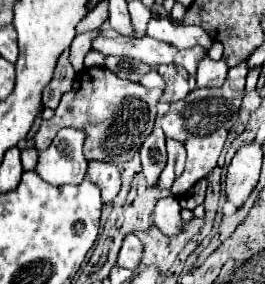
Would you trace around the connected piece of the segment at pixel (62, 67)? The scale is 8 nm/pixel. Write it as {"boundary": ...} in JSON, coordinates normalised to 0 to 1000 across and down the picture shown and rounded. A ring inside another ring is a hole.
{"boundary":[[[242,180],[219,229],[211,229],[204,278],[166,313],[166,377],[211,384],[226,363],[226,342],[272,306],[279,271],[287,271],[287,250],[272,243],[272,229],[257,215],[257,180]]]}

